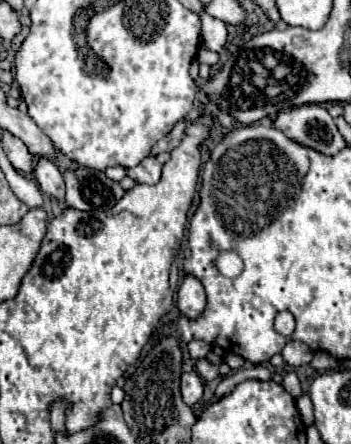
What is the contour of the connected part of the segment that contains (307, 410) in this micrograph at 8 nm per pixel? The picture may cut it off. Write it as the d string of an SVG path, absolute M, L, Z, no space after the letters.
M302 395L302 397L298 399L296 407L298 407L300 415L304 417L302 421L304 421L306 425L312 425L312 423L314 423L314 417L312 417L312 401L310 401L310 397L308 397L308 395Z

